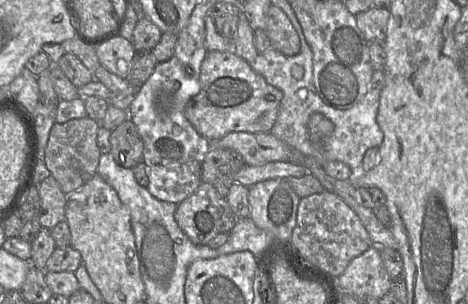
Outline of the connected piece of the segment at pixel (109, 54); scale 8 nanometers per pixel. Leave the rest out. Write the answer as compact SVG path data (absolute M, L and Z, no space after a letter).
M116 35L98 45L96 53L101 66L120 78L128 78L136 53L130 40Z

